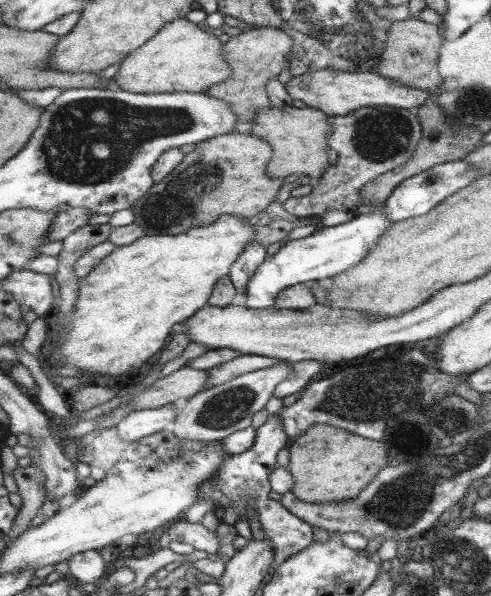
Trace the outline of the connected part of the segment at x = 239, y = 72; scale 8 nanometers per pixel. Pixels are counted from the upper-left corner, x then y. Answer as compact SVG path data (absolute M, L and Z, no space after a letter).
M274 27L250 28L225 43L225 57L232 65L233 75L226 82L215 85L208 90L208 96L225 100L239 116L239 122L253 122L257 112L263 108L271 108L268 97L268 83L286 70L289 54L292 52L295 40L283 30Z

